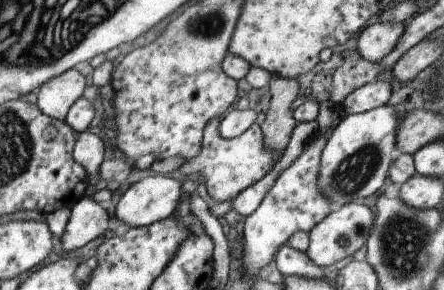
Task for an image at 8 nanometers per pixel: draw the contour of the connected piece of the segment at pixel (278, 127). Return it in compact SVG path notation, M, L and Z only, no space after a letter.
M272 75L267 91L269 105L257 124L264 135L266 148L274 153L275 164L289 141L291 130L297 125L292 116L291 103L299 93L299 83L295 79Z

